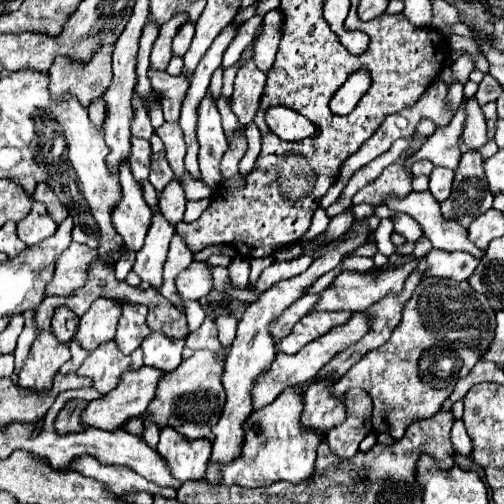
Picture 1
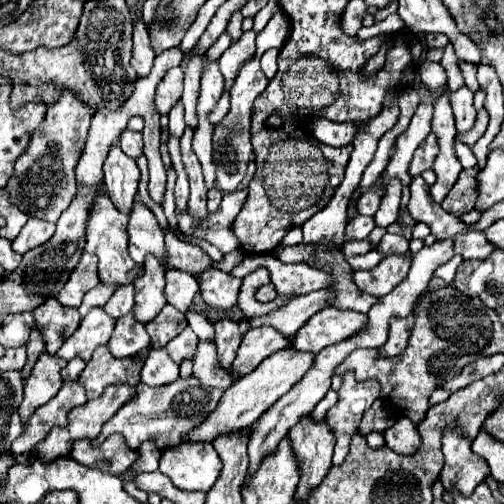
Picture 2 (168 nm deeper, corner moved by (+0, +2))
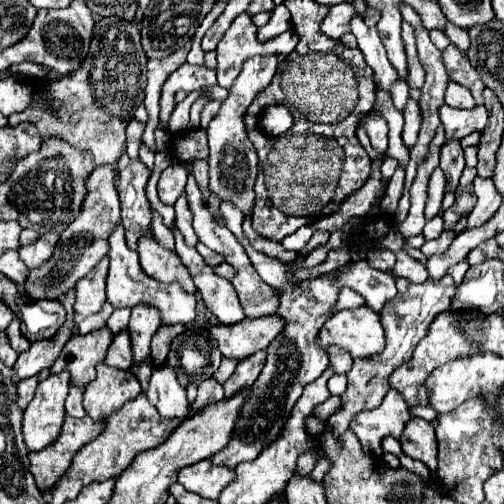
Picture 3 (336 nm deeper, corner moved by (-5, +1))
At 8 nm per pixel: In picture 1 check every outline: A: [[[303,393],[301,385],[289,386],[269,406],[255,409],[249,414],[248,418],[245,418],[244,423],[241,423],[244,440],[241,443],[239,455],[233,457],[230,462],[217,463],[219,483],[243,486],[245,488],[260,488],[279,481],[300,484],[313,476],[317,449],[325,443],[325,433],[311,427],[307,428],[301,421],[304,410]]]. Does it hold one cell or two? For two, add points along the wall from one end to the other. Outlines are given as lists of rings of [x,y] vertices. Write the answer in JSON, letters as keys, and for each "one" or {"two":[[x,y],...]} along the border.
{"A":"one"}

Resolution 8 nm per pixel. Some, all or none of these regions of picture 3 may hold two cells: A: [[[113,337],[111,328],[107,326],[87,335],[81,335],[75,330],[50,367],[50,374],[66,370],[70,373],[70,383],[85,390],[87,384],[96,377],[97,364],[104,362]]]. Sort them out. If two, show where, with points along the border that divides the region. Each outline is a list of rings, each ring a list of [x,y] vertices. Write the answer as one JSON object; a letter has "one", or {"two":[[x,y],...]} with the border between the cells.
{"A":"one"}

